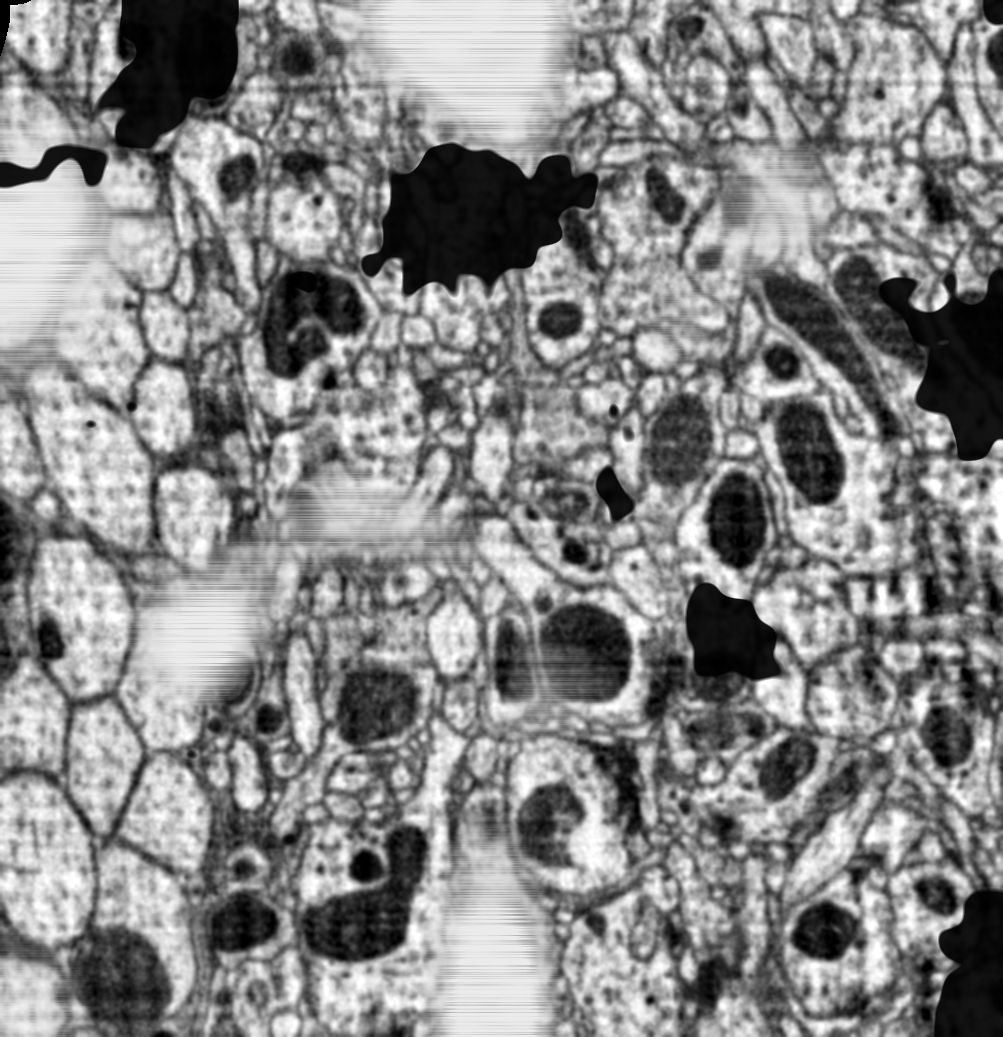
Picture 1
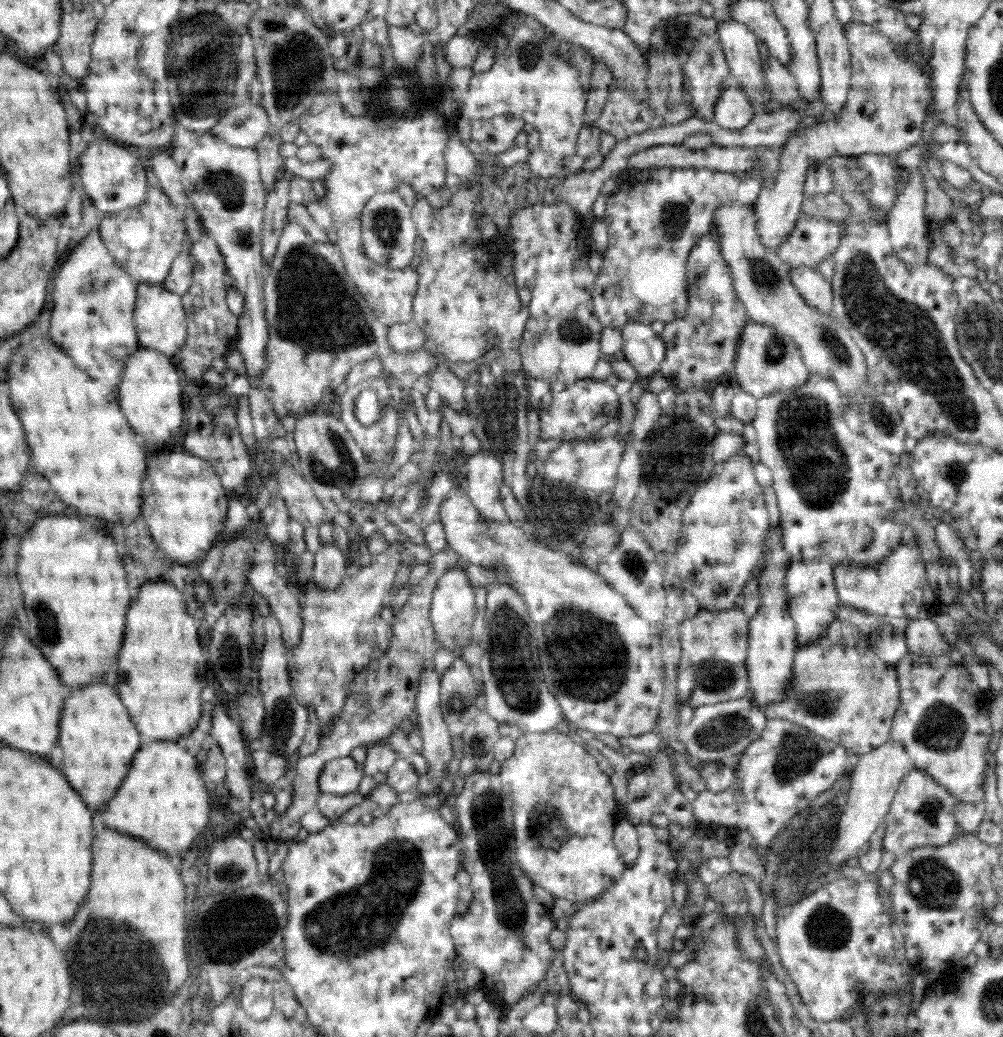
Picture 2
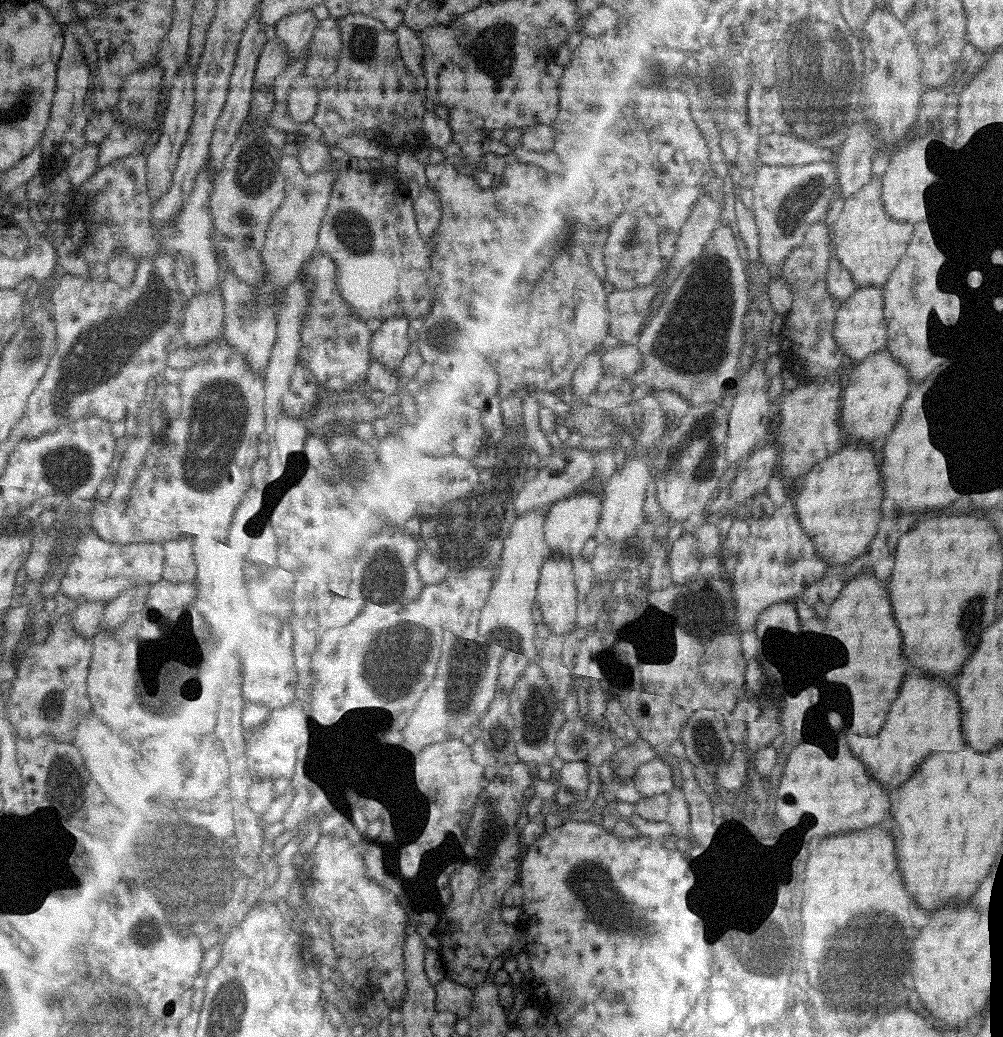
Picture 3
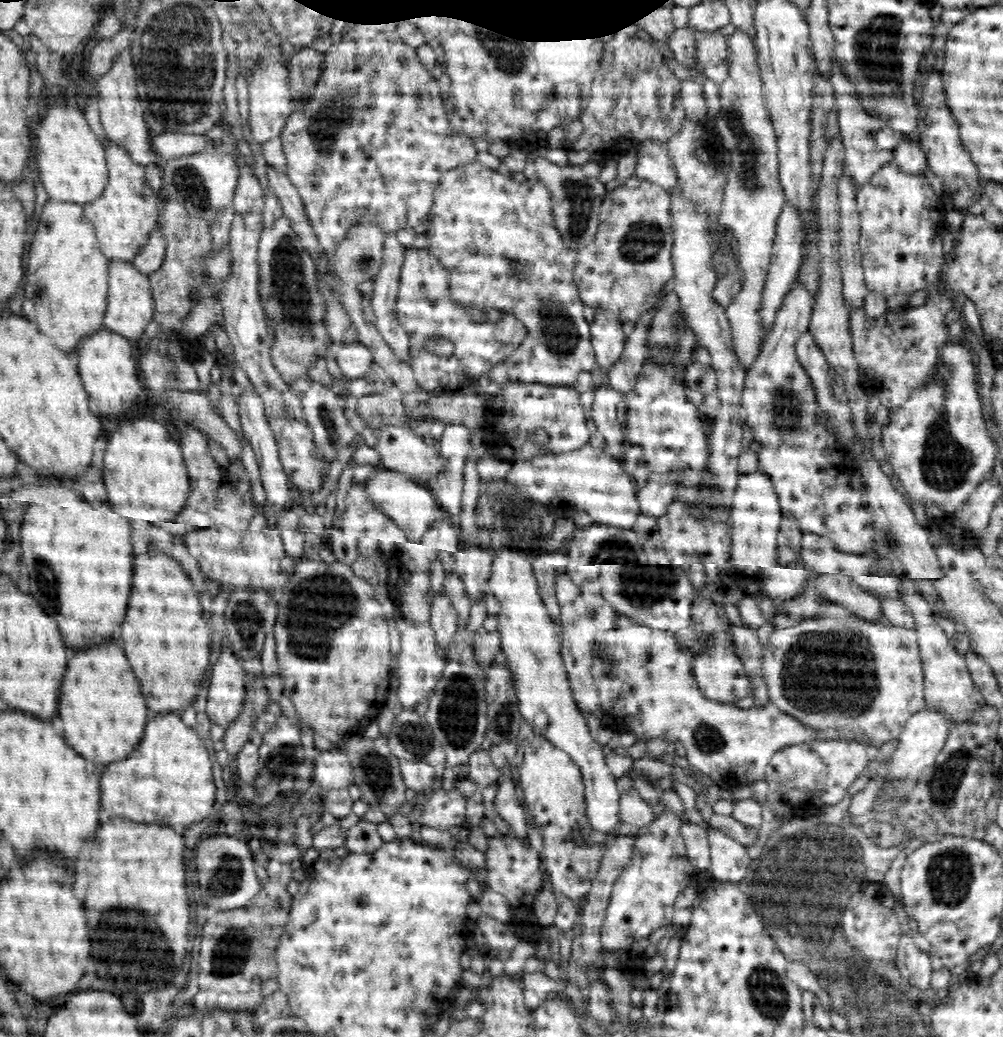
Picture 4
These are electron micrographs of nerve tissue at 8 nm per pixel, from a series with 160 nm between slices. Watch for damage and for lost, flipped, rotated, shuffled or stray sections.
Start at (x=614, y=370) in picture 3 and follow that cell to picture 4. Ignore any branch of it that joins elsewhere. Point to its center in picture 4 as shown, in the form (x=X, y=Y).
(x=355, y=361)

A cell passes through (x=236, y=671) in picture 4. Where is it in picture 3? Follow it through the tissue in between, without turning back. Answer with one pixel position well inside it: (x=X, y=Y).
(x=796, y=719)

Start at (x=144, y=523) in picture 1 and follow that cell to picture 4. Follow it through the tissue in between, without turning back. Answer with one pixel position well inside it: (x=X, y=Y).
(x=32, y=391)

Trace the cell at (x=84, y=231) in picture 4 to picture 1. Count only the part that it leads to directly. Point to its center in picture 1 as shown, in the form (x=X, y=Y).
(x=98, y=336)

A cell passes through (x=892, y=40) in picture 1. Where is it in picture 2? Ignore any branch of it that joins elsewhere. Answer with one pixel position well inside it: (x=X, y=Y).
(x=890, y=98)

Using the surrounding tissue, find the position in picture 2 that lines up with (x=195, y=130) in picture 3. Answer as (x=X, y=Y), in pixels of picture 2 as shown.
(x=828, y=133)

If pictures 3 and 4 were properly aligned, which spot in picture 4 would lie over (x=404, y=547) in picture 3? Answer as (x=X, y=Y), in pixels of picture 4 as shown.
(x=593, y=534)

